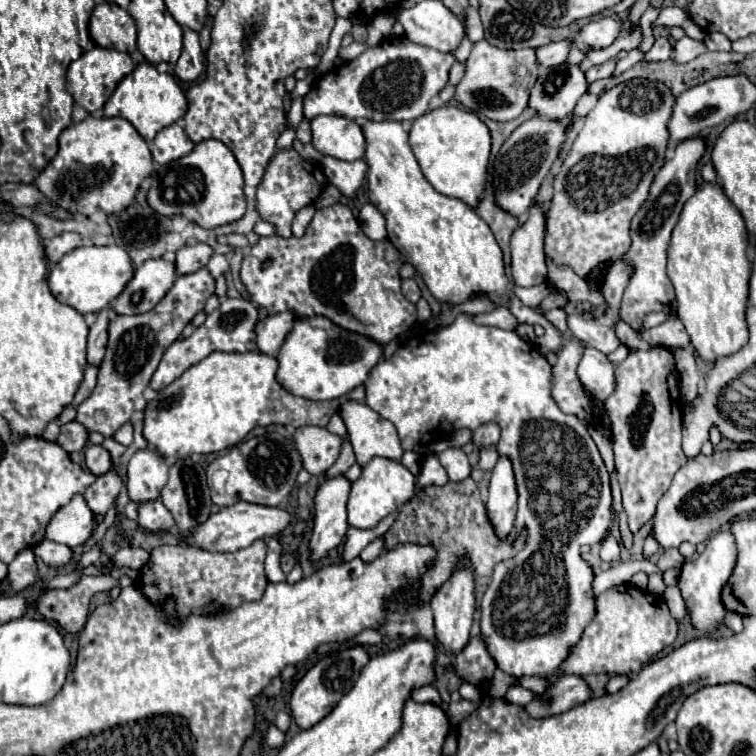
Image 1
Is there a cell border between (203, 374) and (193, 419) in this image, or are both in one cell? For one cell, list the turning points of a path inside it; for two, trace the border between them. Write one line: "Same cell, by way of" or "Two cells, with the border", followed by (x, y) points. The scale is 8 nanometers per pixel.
Same cell, by way of (200, 395)

